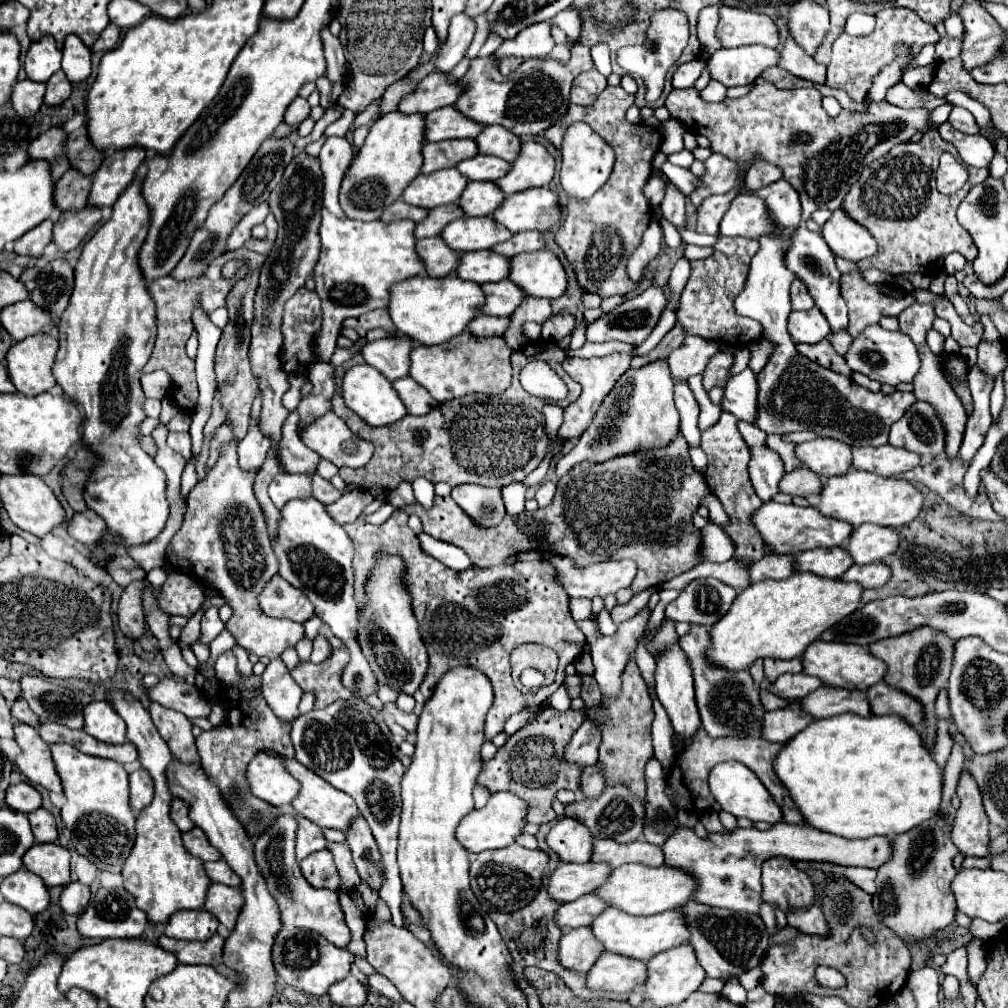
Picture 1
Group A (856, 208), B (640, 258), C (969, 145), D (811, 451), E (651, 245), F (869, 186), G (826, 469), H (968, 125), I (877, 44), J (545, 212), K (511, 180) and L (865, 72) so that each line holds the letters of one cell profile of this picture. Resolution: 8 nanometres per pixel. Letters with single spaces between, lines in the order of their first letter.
A F
B E
C
D G
H
I L
J
K

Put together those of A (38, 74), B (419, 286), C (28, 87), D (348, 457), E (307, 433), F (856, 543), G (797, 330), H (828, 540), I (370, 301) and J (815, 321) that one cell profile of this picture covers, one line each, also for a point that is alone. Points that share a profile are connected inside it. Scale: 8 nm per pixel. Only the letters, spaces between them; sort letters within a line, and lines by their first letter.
A
B
C
D E
F
G J
H
I

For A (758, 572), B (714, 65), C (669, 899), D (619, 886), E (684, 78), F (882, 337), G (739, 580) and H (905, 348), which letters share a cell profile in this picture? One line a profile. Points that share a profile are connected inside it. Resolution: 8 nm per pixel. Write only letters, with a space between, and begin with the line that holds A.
A
B
C D
E
F H
G

